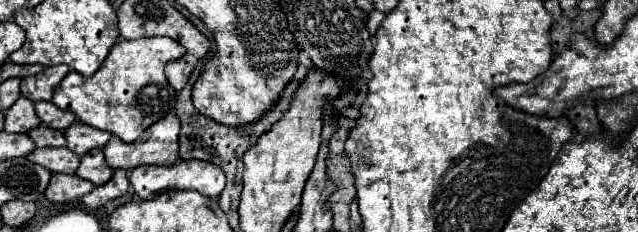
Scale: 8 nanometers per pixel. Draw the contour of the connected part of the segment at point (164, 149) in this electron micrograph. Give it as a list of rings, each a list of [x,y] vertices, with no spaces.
[[[165,115],[145,129],[135,143],[125,143],[121,139],[109,139],[103,147],[105,161],[111,169],[131,171],[139,165],[173,165],[179,151],[179,119],[175,115]]]

